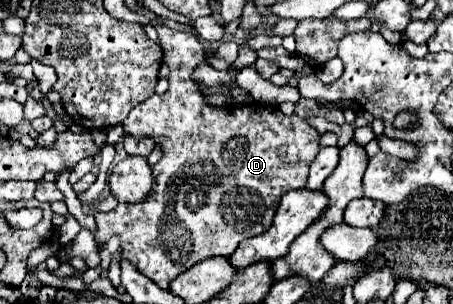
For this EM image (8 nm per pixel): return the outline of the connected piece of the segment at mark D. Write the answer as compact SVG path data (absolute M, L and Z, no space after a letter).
M141 16L141 24L151 24L161 38L163 62L171 70L169 90L163 96L151 96L149 100L137 104L121 126L129 136L151 136L163 150L163 156L153 166L155 178L149 200L145 200L145 204L119 204L113 212L107 214L97 212L95 238L106 241L109 236L118 235L121 238L123 258L129 258L157 286L167 288L169 280L173 280L193 264L211 256L229 258L243 240L263 234L271 226L281 196L289 190L305 188L309 166L319 154L321 136L307 124L307 120L299 118L297 114L285 116L275 106L209 106L197 84L191 80L193 70L199 66L199 62L203 62L203 46L199 38L181 30L167 28L159 20L147 16Z

